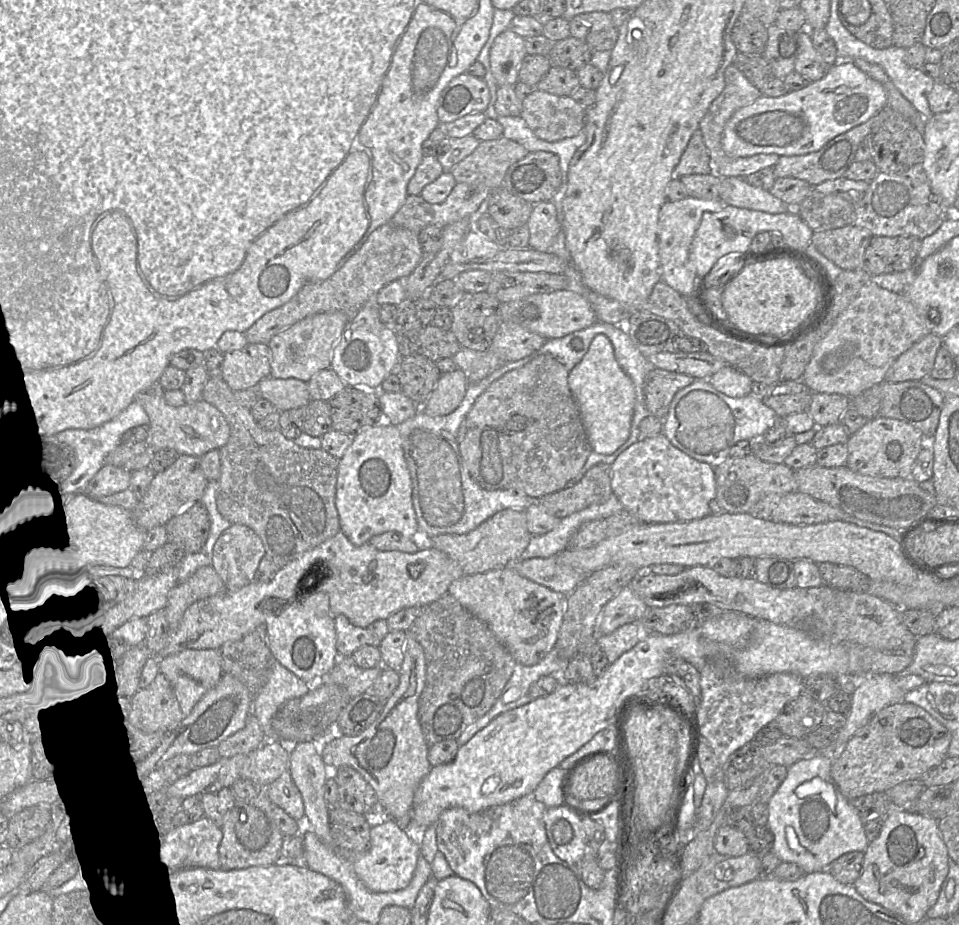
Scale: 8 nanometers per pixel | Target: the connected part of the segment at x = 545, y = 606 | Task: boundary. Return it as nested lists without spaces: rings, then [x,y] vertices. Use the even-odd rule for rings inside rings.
[[[512,566],[464,575],[450,584],[448,593],[487,624],[516,663],[535,665],[556,644],[566,595],[521,576]]]

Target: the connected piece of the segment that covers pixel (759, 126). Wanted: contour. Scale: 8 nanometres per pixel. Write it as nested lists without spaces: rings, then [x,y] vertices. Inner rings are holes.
[[[839,60],[820,80],[806,87],[789,91],[783,96],[761,95],[752,104],[738,109],[727,121],[722,134],[722,148],[730,157],[749,157],[757,154],[778,156],[805,155],[820,150],[836,136],[865,123],[887,105],[887,95],[881,83],[872,79],[851,61]]]

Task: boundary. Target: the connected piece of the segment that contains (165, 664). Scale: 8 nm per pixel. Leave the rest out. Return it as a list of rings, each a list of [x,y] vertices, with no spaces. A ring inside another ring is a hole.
[[[187,649],[176,654],[159,658],[159,672],[172,686],[174,695],[184,717],[188,716],[200,698],[220,680],[223,672],[218,649]]]

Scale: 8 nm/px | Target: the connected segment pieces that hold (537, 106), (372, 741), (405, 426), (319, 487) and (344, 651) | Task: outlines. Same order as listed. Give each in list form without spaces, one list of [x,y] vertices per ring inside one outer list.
[[[535,88],[523,101],[520,116],[534,134],[556,142],[584,131],[586,109],[571,96],[557,96]]]
[[[408,635],[404,644],[403,661],[398,672],[400,676],[399,685],[386,700],[378,718],[357,736],[342,735],[334,737],[323,748],[321,757],[330,769],[350,766],[359,772],[376,792],[378,803],[387,815],[406,830],[412,825],[411,807],[415,791],[432,767],[428,761],[429,746],[426,742],[418,714],[420,696],[426,683],[426,659],[420,643],[413,637],[408,637]]]
[[[534,358],[506,362],[477,383],[467,385],[466,394],[455,411],[445,416],[430,416],[421,409],[397,426],[404,457],[412,480],[412,504],[419,530],[425,538],[440,534],[467,534],[505,509],[525,510],[534,500],[521,490],[486,490],[475,482],[460,455],[457,436],[461,423],[477,398],[497,379],[521,368]]]
[[[210,377],[204,387],[202,400],[215,406],[226,418],[230,426],[230,438],[226,445],[219,449],[221,458],[221,476],[217,490],[216,504],[220,514],[232,524],[243,524],[251,528],[262,540],[265,555],[270,557],[278,568],[283,567],[291,560],[301,556],[305,551],[323,543],[340,531],[339,514],[335,504],[336,483],[338,475],[339,460],[323,449],[307,449],[297,445],[293,440],[287,439],[280,430],[264,430],[258,421],[254,419],[251,410],[242,406],[236,393],[228,386],[222,377]]]
[[[340,614],[334,617],[336,650],[340,656],[351,654],[363,645],[378,646],[380,641],[367,627],[359,627]]]

